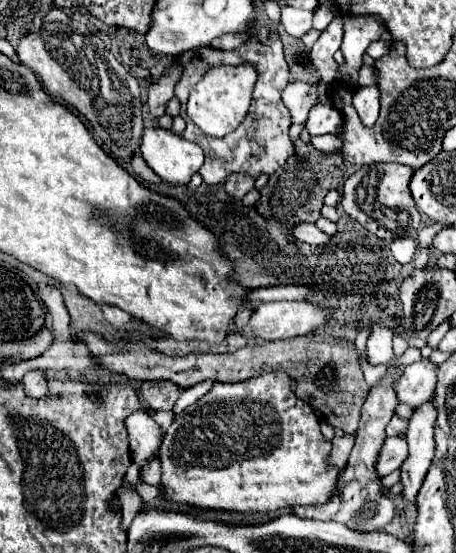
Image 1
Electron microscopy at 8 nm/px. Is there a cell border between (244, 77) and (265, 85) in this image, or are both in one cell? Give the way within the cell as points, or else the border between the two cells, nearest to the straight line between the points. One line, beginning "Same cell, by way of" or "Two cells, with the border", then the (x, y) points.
Two cells, with the border (205, 74), (214, 66), (243, 66), (248, 64), (248, 66), (253, 66), (256, 69), (256, 81), (254, 84), (252, 101), (244, 120)

